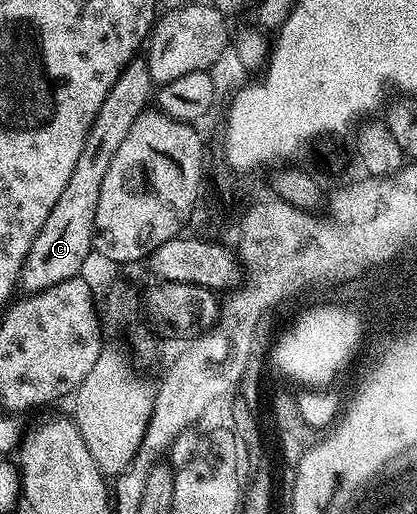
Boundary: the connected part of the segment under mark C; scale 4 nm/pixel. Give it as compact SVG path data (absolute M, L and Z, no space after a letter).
M133 58L122 70L118 82L106 94L106 102L102 102L102 110L98 110L98 118L90 126L86 134L86 142L82 146L82 154L78 154L78 163L70 174L70 182L62 192L62 198L54 204L50 218L42 224L20 272L20 284L25 293L41 292L50 286L58 286L58 282L66 282L70 278L81 275L85 270L84 263L88 255L93 255L92 239L94 238L94 214L98 214L98 194L102 194L102 182L106 179L106 170L110 170L110 161L118 154L118 146L130 134L130 126L138 122L138 118L149 107L154 96L154 85L150 78L148 61L144 58Z

